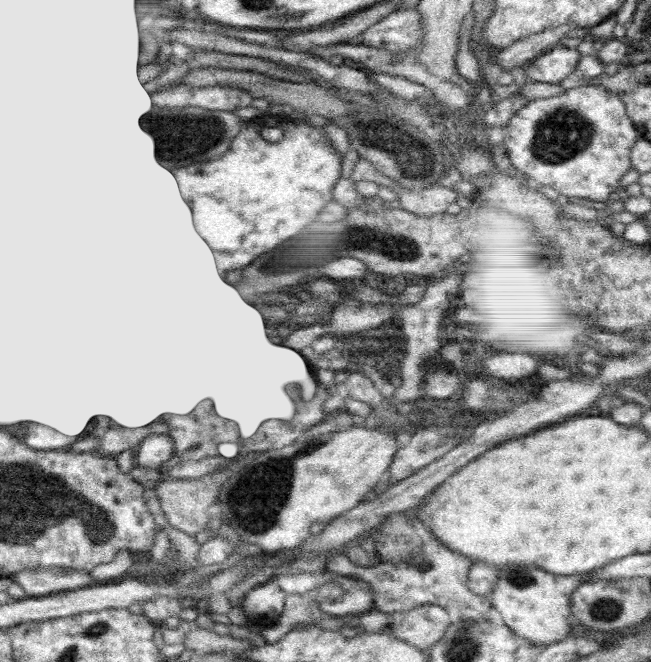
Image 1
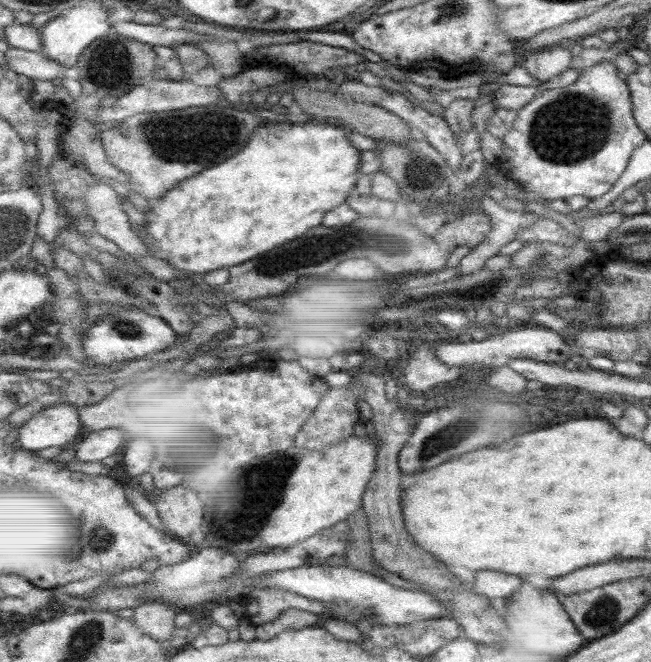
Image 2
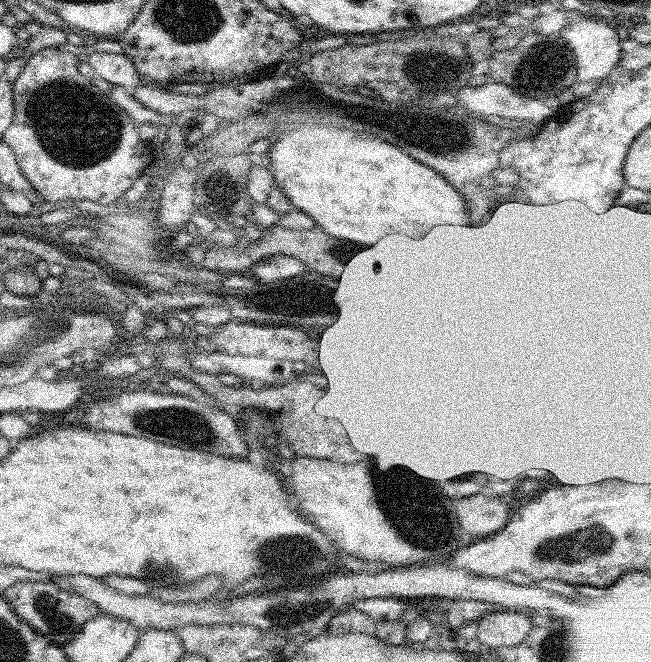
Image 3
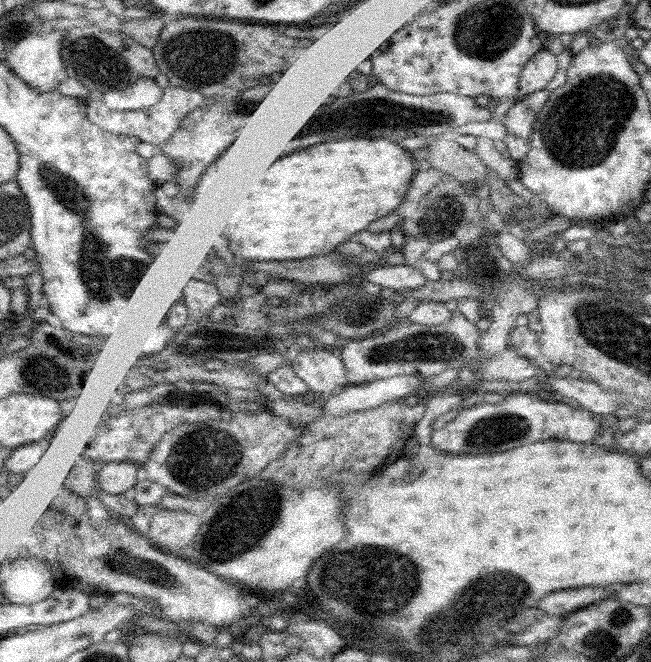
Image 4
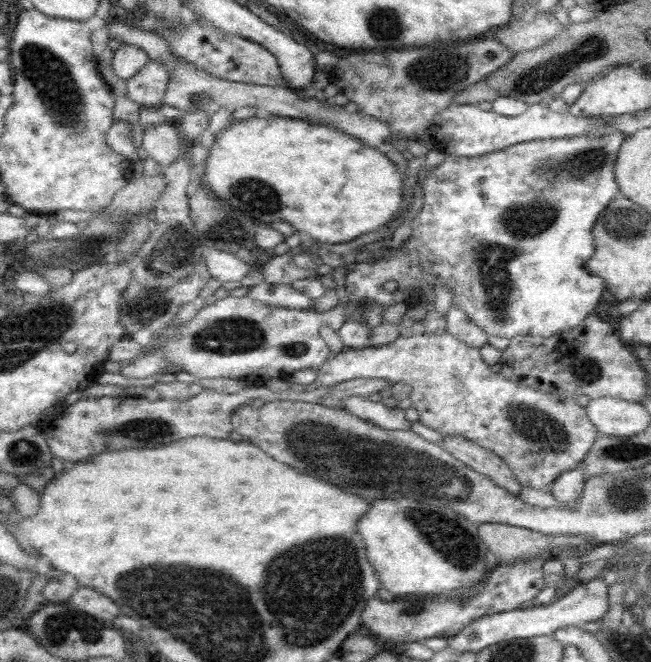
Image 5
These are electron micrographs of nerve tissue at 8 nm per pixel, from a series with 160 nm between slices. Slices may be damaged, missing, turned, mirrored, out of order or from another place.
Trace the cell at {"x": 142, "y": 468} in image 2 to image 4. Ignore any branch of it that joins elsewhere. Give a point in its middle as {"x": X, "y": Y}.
{"x": 117, "y": 479}

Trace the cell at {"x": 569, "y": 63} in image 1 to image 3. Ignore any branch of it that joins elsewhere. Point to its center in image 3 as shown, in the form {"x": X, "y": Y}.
{"x": 114, "y": 69}

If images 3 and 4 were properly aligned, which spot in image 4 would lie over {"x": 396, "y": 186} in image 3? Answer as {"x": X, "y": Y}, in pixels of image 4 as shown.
{"x": 268, "y": 197}

